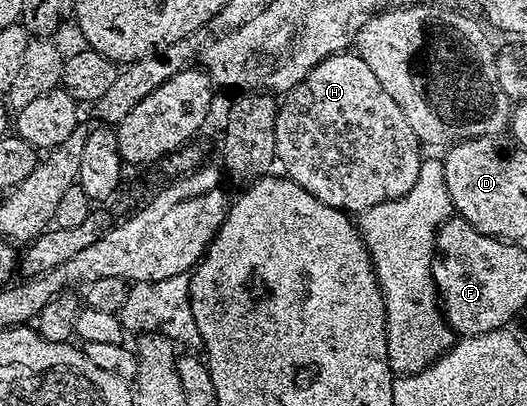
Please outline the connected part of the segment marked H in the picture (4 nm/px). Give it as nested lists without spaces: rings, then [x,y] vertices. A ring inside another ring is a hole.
[[[343,52],[326,58],[298,89],[289,91],[287,98],[290,99],[284,102],[274,125],[276,158],[286,169],[283,170],[285,177],[312,192],[316,200],[337,210],[361,212],[381,202],[402,198],[413,189],[421,176],[423,143],[419,142],[416,132],[412,132],[412,124],[408,124],[408,116],[404,116],[400,104],[396,104],[392,92],[380,84],[376,72],[368,68],[361,54]]]

